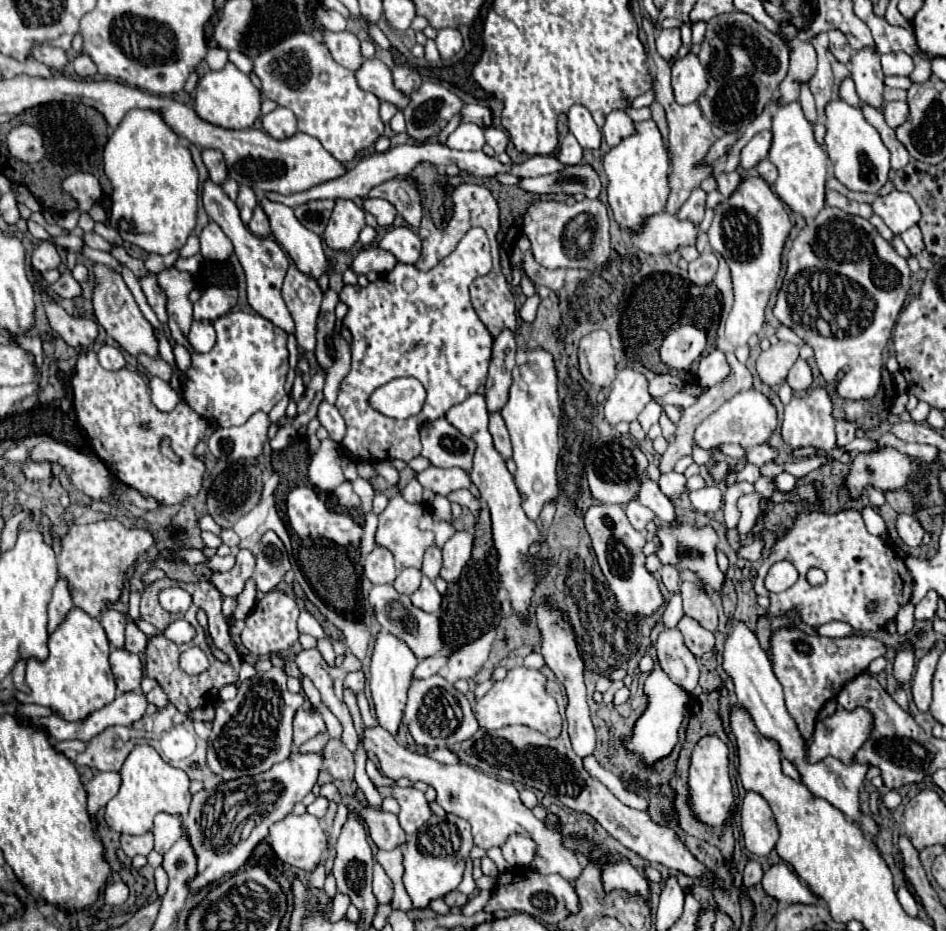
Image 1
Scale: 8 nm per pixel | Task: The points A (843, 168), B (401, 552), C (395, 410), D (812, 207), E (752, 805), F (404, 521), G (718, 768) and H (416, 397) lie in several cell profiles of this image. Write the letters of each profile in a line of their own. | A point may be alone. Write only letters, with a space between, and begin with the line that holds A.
A
B F
C H
D
E
G

